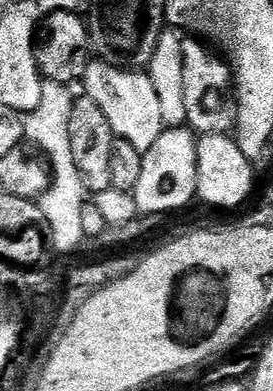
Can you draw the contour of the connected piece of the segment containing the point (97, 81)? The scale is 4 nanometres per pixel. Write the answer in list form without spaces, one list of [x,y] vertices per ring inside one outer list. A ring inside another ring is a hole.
[[[91,61],[87,66],[84,85],[85,94],[96,101],[96,105],[100,105],[117,138],[128,141],[128,145],[143,153],[156,145],[156,137],[160,137],[164,130],[160,117],[160,100],[156,98],[156,89],[145,70],[123,69],[113,67],[110,63]]]

